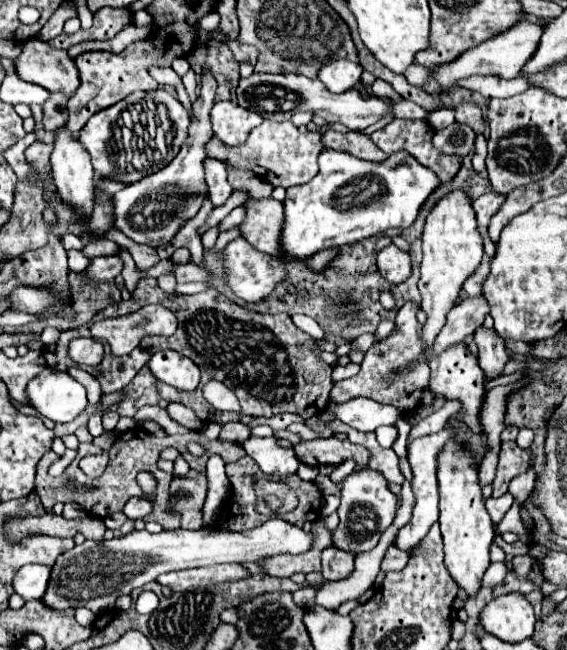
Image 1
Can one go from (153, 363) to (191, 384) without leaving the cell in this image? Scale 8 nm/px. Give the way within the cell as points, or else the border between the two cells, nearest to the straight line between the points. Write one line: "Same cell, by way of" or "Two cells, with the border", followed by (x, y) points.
Same cell, by way of (174, 369)

